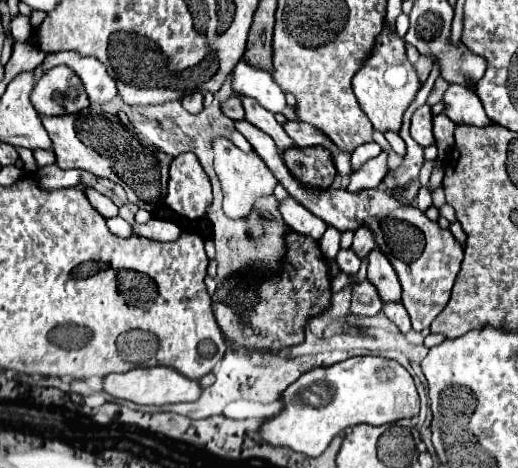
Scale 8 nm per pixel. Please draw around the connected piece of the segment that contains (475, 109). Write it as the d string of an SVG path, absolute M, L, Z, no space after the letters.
M449 85L449 89L443 95L443 113L453 123L467 123L475 127L487 127L493 125L493 121L485 115L481 101L477 99L475 91L463 85Z

